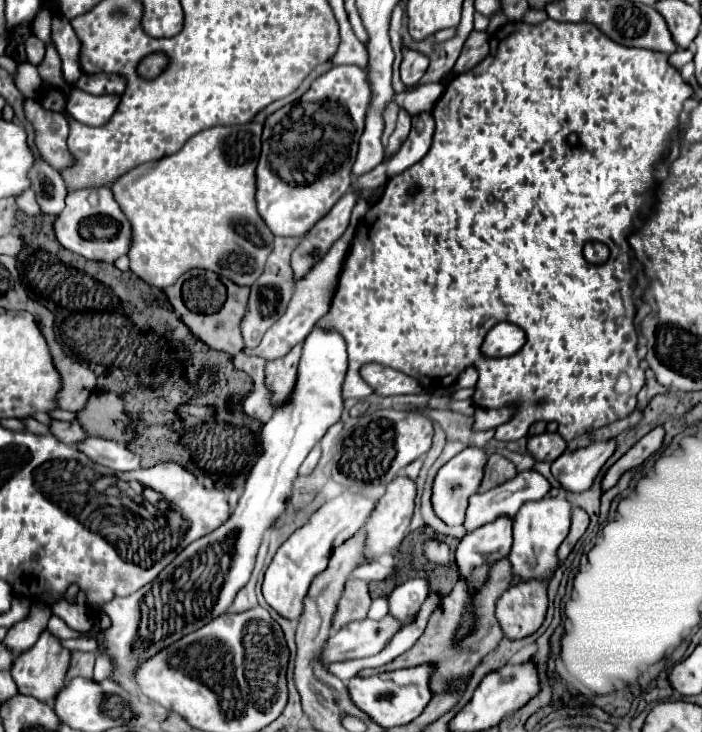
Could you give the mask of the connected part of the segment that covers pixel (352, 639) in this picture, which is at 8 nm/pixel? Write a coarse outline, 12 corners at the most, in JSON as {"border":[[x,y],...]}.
{"border":[[390,613],[334,633],[322,661],[336,663],[380,653],[404,627]]}

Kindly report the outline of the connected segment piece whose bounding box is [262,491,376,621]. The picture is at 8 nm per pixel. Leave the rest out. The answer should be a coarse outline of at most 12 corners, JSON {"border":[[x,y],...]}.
{"border":[[372,499],[324,503],[276,551],[262,593],[296,621],[332,551],[366,523]]}

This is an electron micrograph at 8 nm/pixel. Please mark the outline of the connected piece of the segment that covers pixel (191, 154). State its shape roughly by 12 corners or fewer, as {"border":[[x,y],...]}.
{"border":[[262,125],[210,127],[110,185],[130,271],[238,285],[274,235],[256,213]]}

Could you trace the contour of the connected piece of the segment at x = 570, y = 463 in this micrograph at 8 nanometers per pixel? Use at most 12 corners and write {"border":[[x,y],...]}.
{"border":[[616,439],[564,451],[552,475],[568,491],[592,485],[616,449]]}

